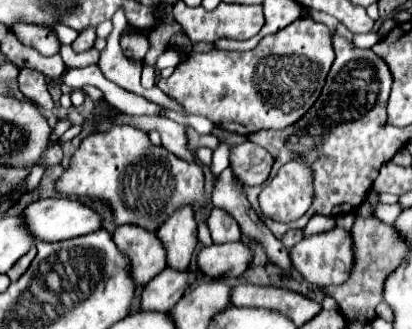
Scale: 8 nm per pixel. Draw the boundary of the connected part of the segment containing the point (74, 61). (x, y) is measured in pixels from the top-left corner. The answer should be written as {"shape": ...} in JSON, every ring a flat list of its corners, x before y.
{"shape":[[60,45,60,55,66,65,70,67,84,67,98,61,98,51,86,51,86,53,74,53,70,45]]}

